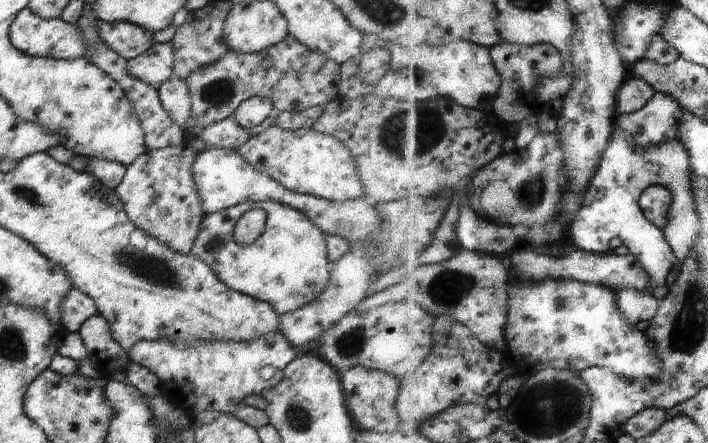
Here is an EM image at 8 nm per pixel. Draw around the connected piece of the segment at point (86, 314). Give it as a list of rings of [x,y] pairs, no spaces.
[[[72,288],[60,302],[61,329],[64,332],[77,333],[84,321],[96,313],[96,303],[92,297]]]

